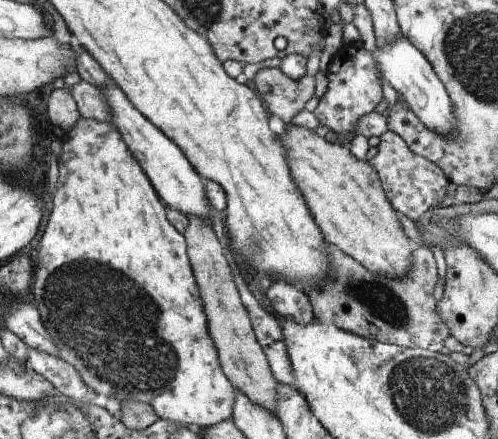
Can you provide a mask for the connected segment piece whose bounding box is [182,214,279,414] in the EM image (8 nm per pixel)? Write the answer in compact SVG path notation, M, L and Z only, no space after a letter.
M188 215L188 226L183 235L187 236L188 259L194 268L195 280L199 286L200 295L206 308L208 330L219 352L219 362L222 364L224 375L231 380L235 389L242 390L254 402L276 412L276 402L279 401L279 382L272 376L265 353L254 336L248 312L244 314L244 304L232 278L232 270L222 254L222 246L212 232L208 222L200 216Z

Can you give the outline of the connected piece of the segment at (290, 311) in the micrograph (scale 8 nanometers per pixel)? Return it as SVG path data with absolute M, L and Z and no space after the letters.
M274 281L266 294L278 316L289 317L298 324L310 324L314 321L310 300L299 287L285 281Z

